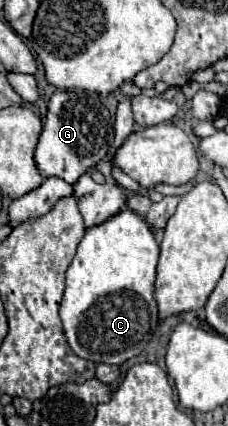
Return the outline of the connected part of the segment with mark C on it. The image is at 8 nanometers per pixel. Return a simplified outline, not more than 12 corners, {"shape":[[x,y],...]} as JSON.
{"shape":[[128,207],[86,229],[60,319],[122,365],[152,339],[160,247]]}

